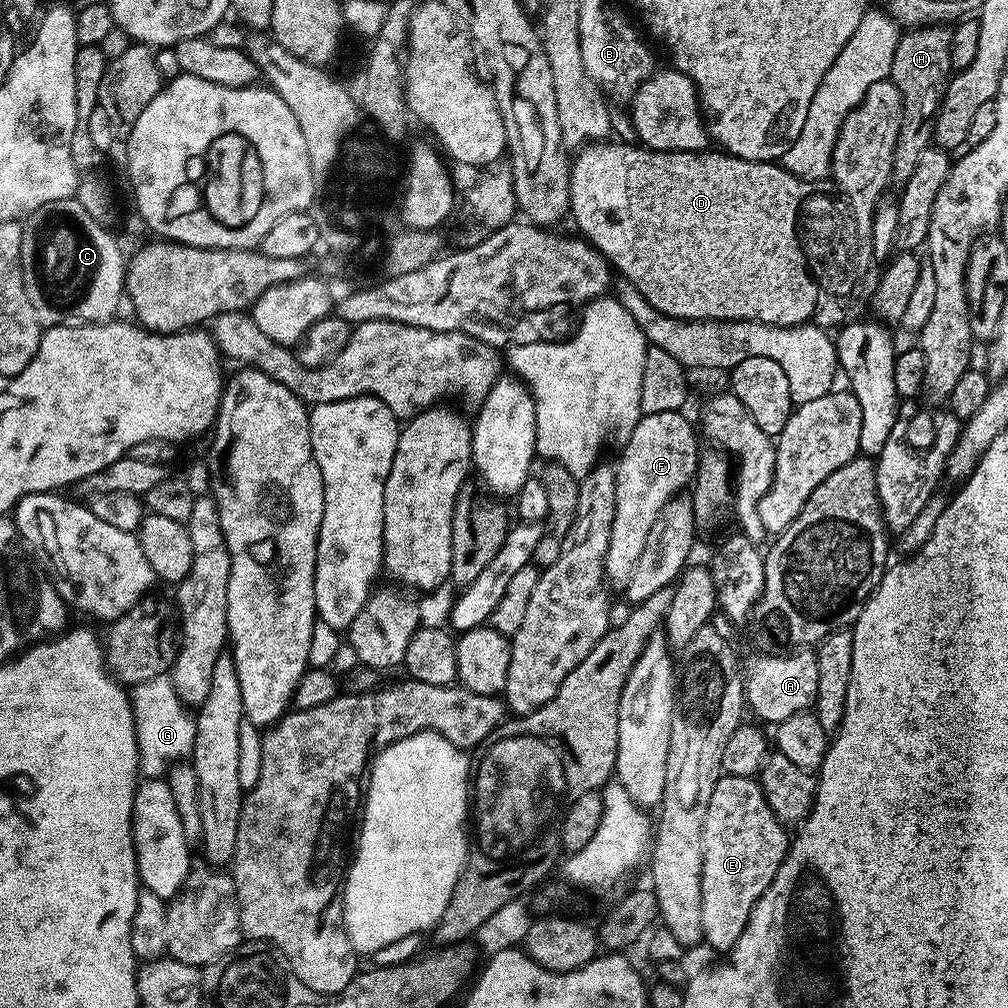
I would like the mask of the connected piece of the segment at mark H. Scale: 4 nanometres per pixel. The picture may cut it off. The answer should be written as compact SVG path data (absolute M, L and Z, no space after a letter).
M943 23L927 26L912 26L901 35L898 46L894 50L891 80L898 86L898 94L902 94L902 122L898 130L898 142L894 142L894 158L892 159L891 183L903 186L906 178L914 174L918 166L918 157L933 143L932 131L936 125L936 111L954 69L950 62L950 42L952 28Z

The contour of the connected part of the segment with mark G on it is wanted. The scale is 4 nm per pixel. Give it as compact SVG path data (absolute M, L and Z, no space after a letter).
M171 675L150 678L150 682L135 685L130 695L140 751L140 772L147 778L158 779L173 764L187 761L191 757L196 737L196 718L178 698Z

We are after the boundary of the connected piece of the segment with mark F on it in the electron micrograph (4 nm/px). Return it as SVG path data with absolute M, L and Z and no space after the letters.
M683 411L641 415L630 438L623 441L624 453L614 464L616 505L604 563L607 583L613 589L627 589L630 574L634 574L634 566L638 566L638 554L642 554L642 546L646 546L646 538L650 535L650 526L654 526L654 518L662 514L662 506L666 506L672 496L681 495L693 483L698 447L696 432L684 415Z

